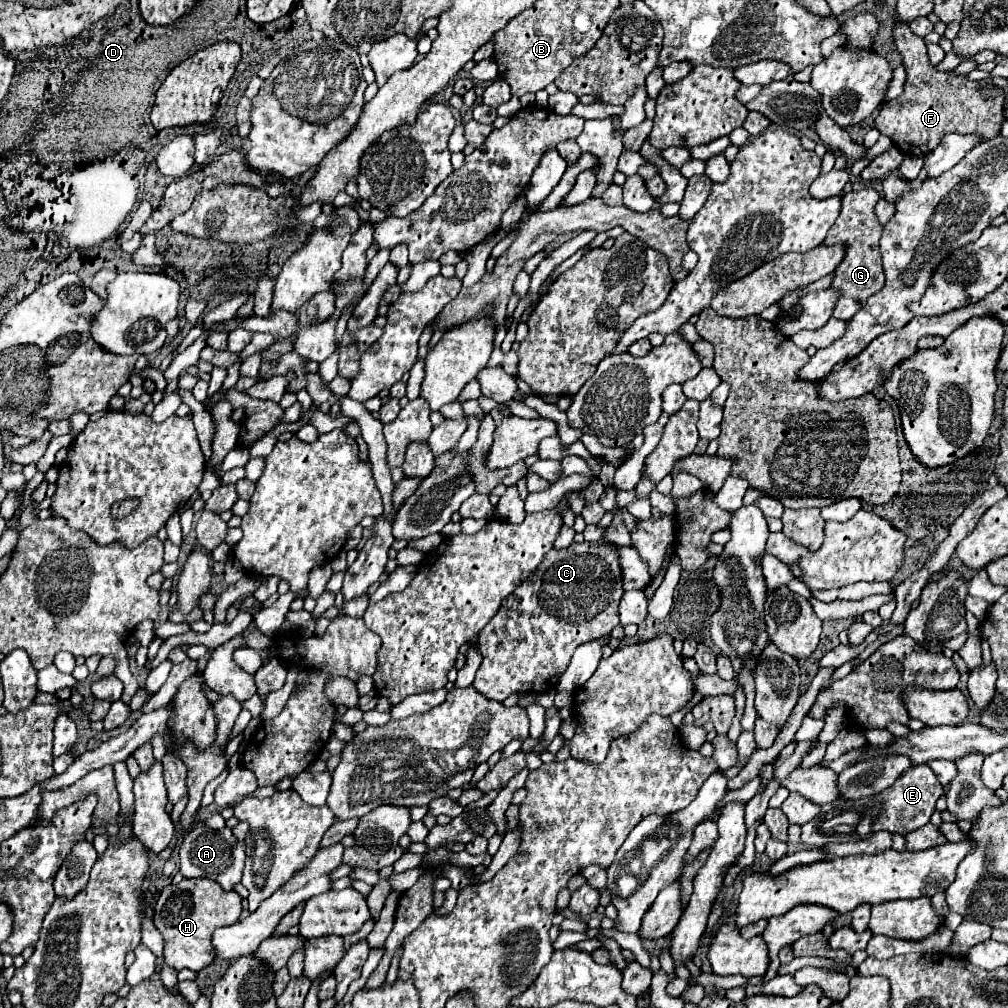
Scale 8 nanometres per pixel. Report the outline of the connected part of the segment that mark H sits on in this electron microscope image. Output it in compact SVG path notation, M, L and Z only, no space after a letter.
M199 877L199 879L183 879L177 885L167 885L157 903L155 903L155 917L153 923L161 931L165 939L165 963L181 969L201 971L205 969L215 953L211 945L211 935L217 927L233 925L239 921L241 915L241 897L235 891L225 891L217 881Z

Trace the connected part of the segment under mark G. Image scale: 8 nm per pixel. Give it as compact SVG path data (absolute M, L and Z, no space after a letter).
M871 187L857 189L857 191L843 195L841 215L837 217L837 221L833 223L833 227L829 229L829 233L825 237L825 245L837 245L837 243L847 245L847 255L845 255L843 263L835 269L835 279L831 285L831 289L841 291L841 297L837 301L833 315L843 321L849 321L867 303L867 299L873 293L881 291L881 287L885 285L881 253L879 253L879 239L881 239L883 225L879 223L875 211L873 211L877 201L879 201L879 193Z

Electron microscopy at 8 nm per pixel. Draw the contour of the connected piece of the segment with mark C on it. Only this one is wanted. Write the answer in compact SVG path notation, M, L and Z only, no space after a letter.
M605 541L593 543L571 543L567 549L553 549L545 559L539 563L537 571L525 579L511 595L505 597L497 615L481 629L479 633L479 651L483 655L481 669L473 681L473 687L493 701L503 701L511 693L547 693L557 683L559 677L565 673L573 651L599 637L611 633L611 629L619 623L619 599L623 595L621 587L621 569L617 559L617 547Z

